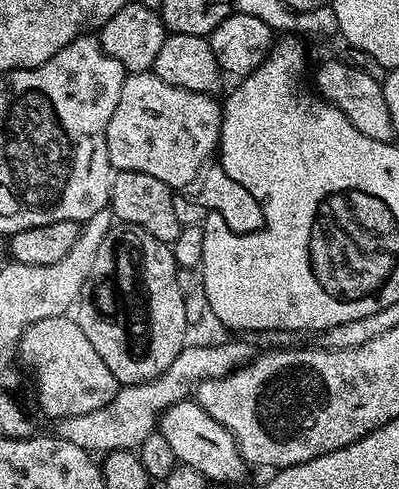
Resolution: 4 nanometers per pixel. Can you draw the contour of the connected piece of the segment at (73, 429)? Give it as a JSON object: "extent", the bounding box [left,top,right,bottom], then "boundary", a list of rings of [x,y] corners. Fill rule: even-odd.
{"extent":[56,337,254,453],"boundary":[[[233,337],[230,343],[197,343],[194,347],[193,344],[187,345],[179,353],[179,357],[175,357],[175,361],[171,361],[171,365],[167,365],[167,369],[159,373],[159,377],[146,383],[118,386],[115,397],[107,405],[91,413],[72,415],[60,420],[56,424],[56,434],[71,441],[71,445],[79,445],[79,449],[90,453],[140,449],[143,441],[147,441],[147,437],[158,430],[163,412],[179,401],[190,398],[203,380],[229,375],[248,363],[254,355],[254,344],[248,343],[243,337]]]}

